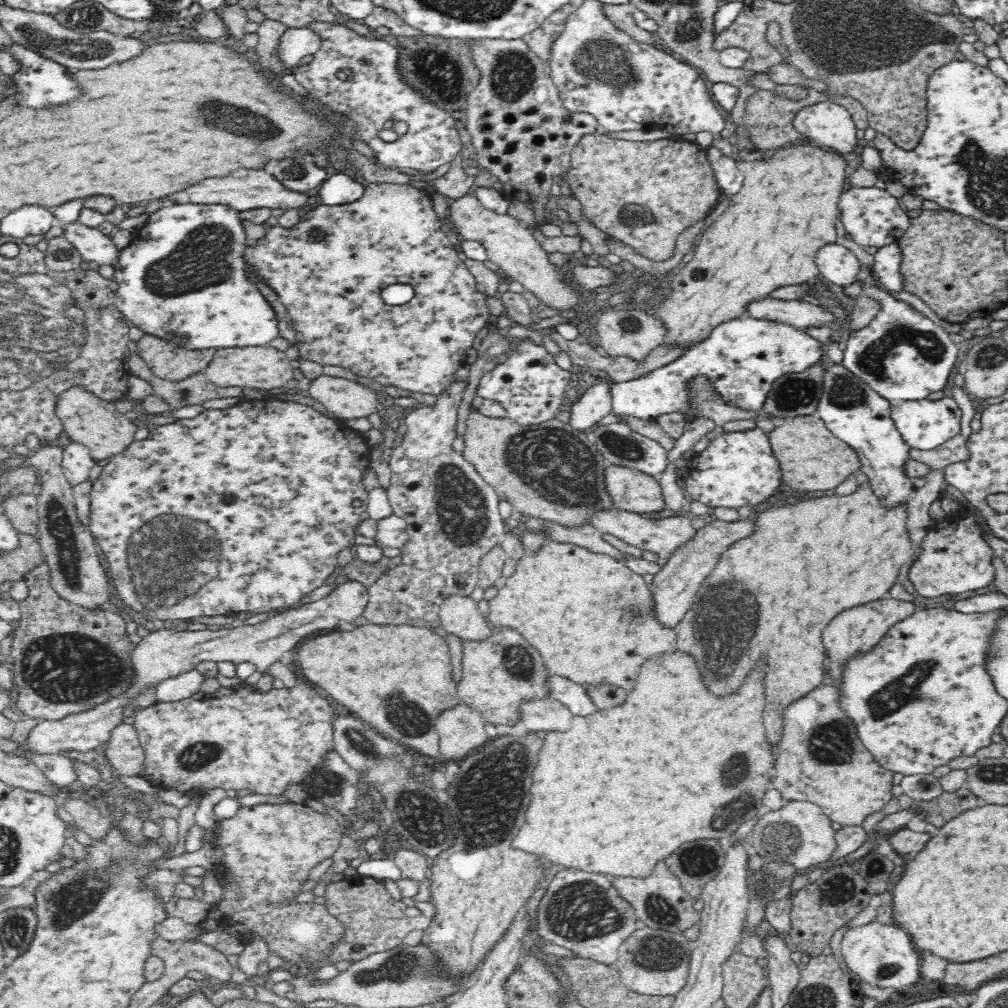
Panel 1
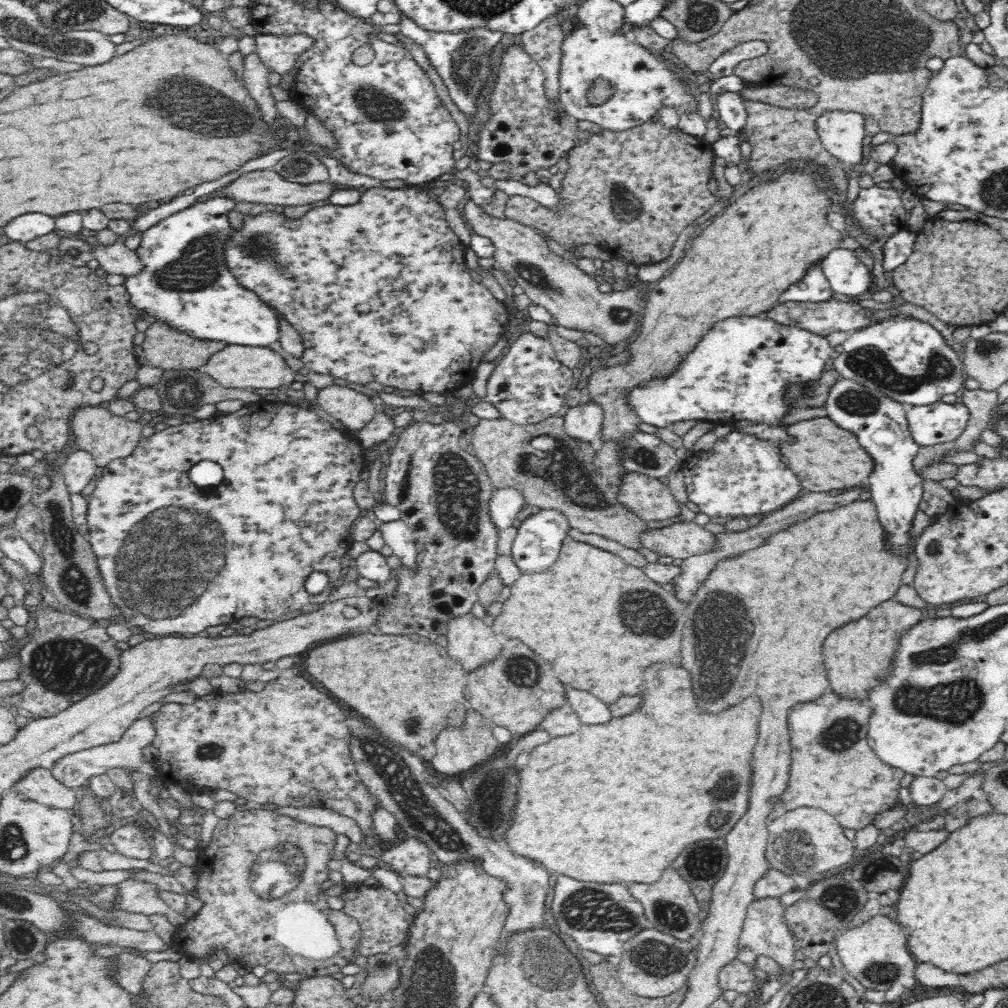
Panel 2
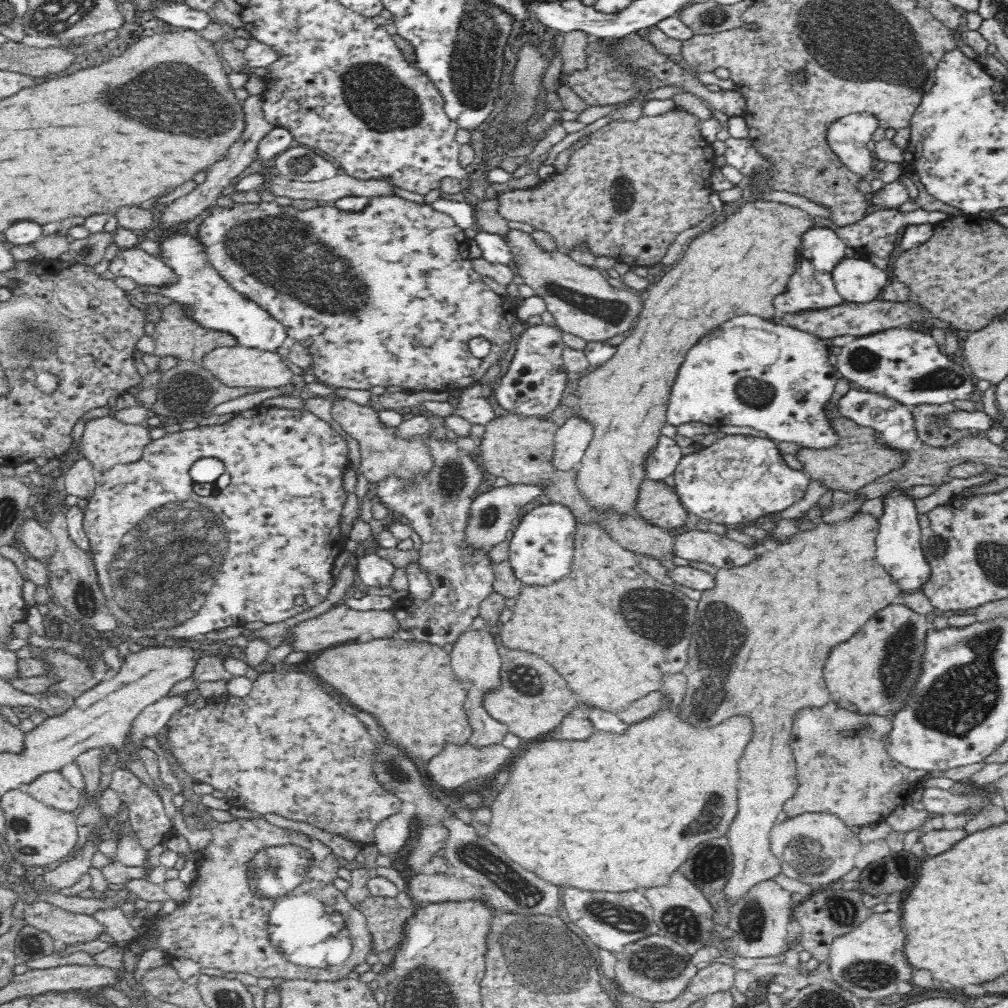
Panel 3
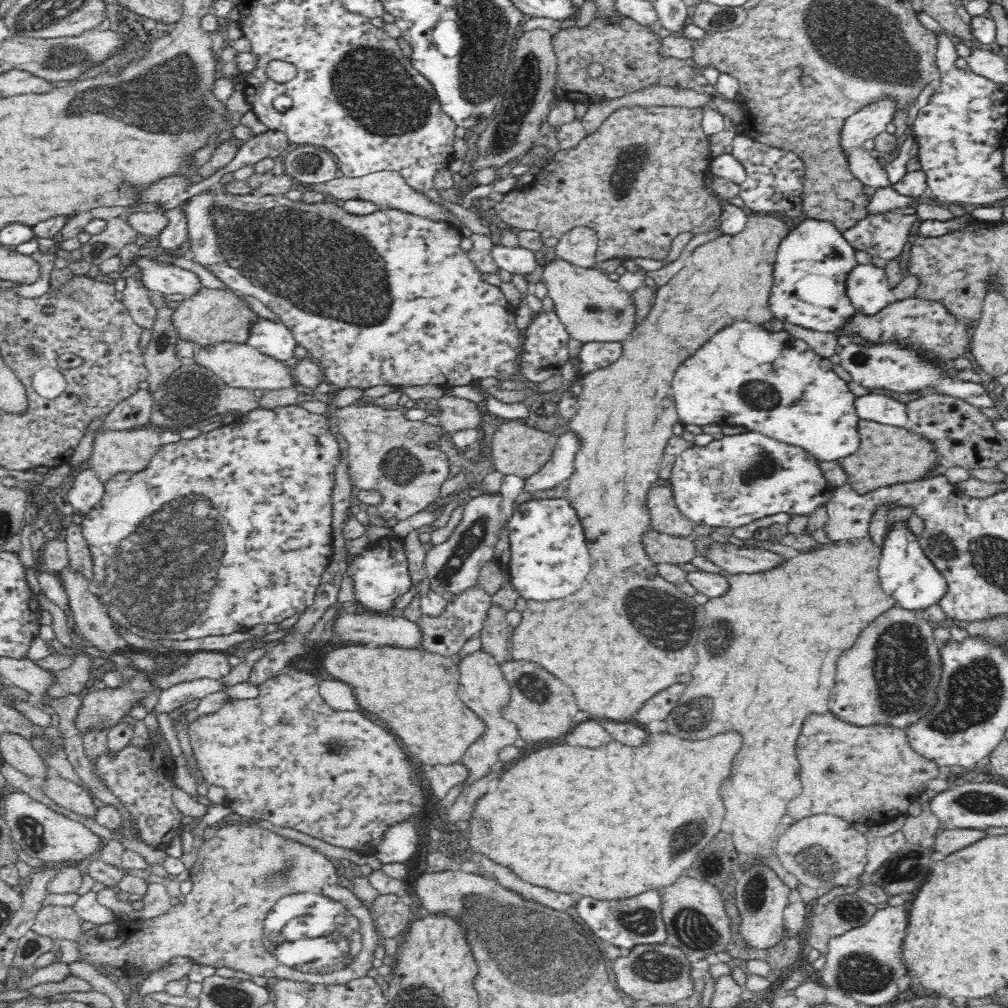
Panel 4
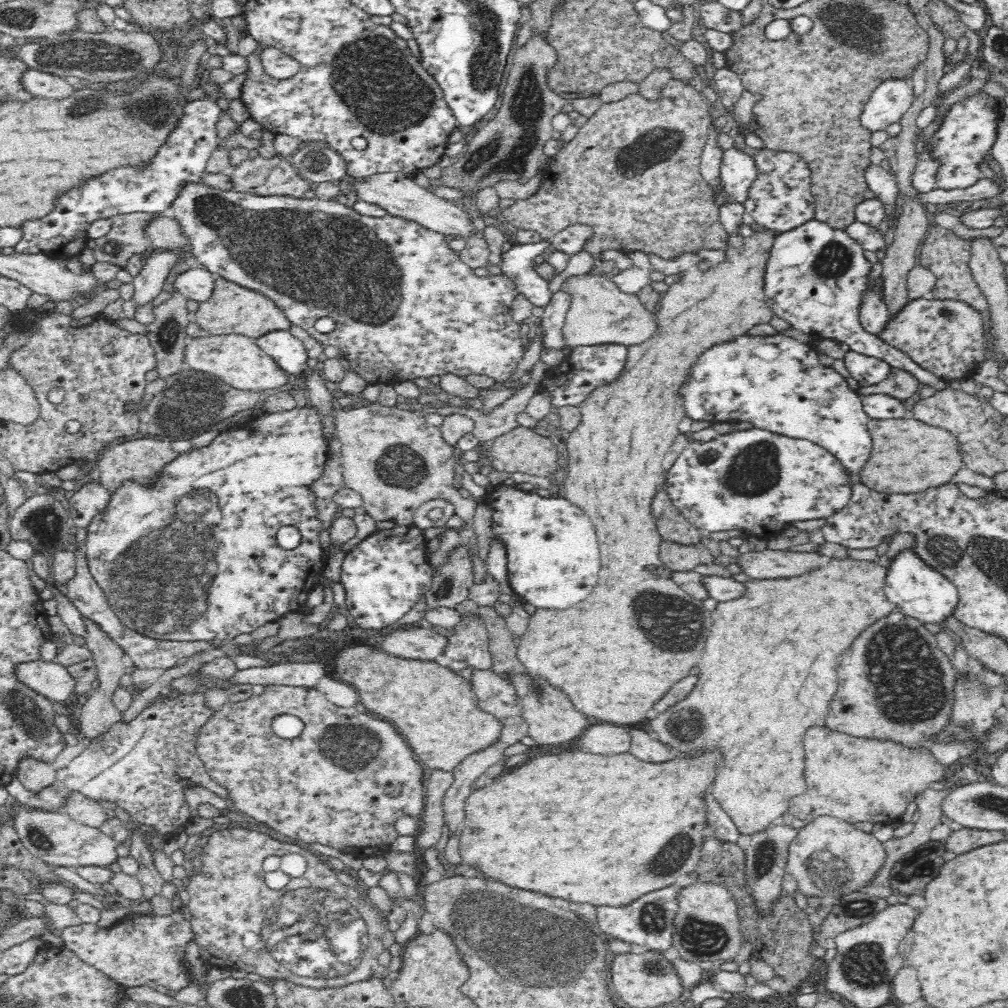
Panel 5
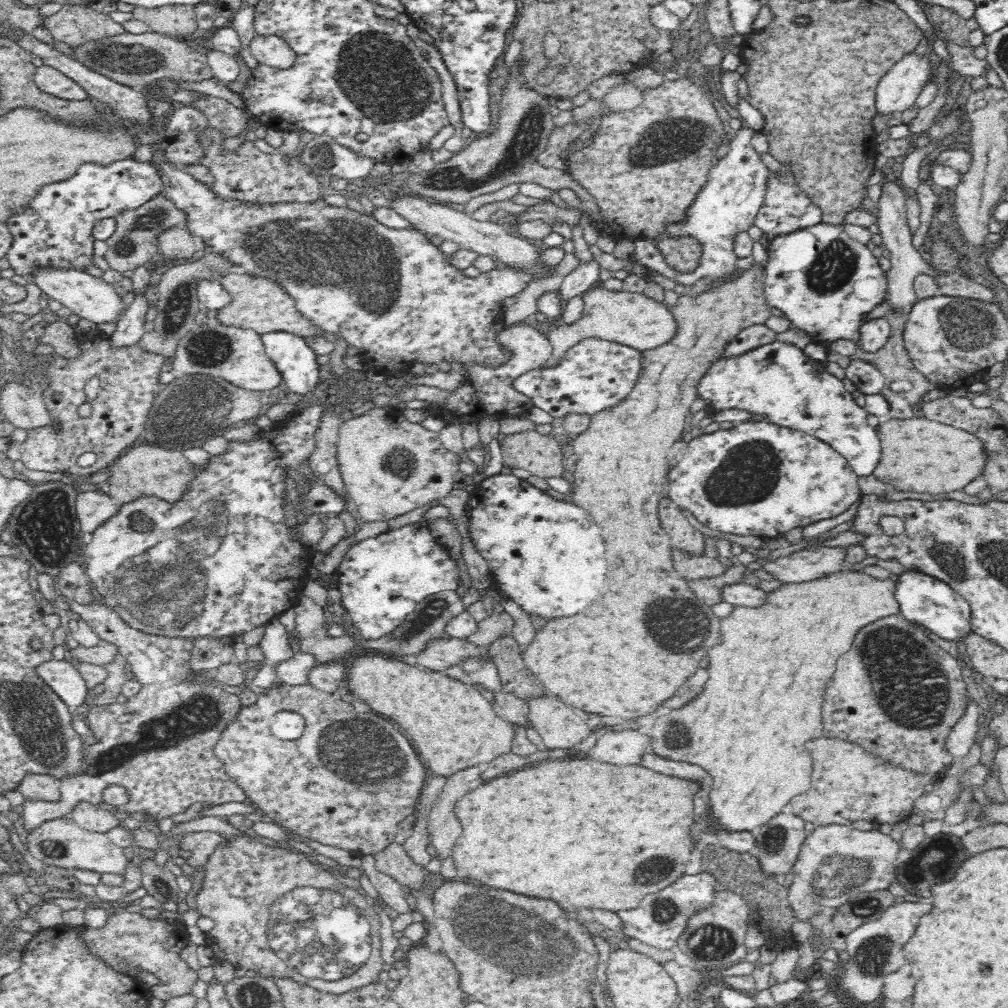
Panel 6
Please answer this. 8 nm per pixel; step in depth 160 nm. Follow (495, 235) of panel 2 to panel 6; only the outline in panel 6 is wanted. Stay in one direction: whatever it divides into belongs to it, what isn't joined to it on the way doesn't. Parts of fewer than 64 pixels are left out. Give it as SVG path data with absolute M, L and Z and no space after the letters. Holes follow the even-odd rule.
M595 285L582 295L582 300L584 309L579 320L548 332L547 338L553 347L553 353L544 366L556 364L570 347L576 346L584 338L602 338L646 351L670 343L679 334L679 322L674 319L672 310L664 302L646 298L643 293L631 294L623 290L612 292Z

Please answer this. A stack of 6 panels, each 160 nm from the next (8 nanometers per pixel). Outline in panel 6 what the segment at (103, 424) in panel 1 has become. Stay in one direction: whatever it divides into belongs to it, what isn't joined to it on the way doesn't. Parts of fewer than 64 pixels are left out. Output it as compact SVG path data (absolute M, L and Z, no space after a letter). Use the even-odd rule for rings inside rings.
M140 444L128 448L110 466L112 476L104 488L119 503L128 504L142 496L151 496L168 504L176 504L188 492L192 480L196 478L194 465L184 456L183 450L164 449L160 446Z

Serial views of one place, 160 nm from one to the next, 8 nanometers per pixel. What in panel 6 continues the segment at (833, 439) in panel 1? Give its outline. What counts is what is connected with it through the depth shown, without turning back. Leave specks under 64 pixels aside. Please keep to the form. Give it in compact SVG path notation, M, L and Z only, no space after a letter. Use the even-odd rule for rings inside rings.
M928 417L885 419L882 426L876 427L876 432L880 432L878 436L882 440L882 456L873 474L900 491L924 494L961 491L972 480L984 475L990 460L986 441L964 429Z

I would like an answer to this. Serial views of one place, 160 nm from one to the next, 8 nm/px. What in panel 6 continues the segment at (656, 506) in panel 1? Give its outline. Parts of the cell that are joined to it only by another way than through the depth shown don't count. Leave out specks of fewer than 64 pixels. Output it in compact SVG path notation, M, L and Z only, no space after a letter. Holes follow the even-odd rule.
M672 499L660 502L660 522L671 538L673 549L690 554L703 554L707 537L690 524L682 508Z

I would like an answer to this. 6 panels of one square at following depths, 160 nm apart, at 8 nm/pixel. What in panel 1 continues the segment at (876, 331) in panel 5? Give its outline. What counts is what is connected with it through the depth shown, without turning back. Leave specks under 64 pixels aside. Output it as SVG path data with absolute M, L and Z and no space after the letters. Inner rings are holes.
M840 244L820 248L815 262L820 276L843 289L857 282L863 270L863 264L860 264L854 252Z

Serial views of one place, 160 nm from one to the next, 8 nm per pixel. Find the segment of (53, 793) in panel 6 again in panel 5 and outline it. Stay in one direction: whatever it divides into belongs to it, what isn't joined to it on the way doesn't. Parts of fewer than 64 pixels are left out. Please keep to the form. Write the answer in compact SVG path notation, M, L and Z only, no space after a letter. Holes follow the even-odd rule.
M25 759L20 762L16 774L16 781L26 791L40 793L46 788L50 789L56 781L56 771L51 765L43 761Z

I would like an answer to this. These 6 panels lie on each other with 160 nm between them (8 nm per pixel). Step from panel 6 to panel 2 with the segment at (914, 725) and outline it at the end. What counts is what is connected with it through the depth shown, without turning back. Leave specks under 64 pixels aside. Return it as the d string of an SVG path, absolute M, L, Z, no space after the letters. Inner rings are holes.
M888 600L884 606L876 606L868 618L844 626L844 630L836 630L836 634L824 642L824 666L830 690L842 698L868 703L870 692L894 676L894 658L900 648L900 638L922 620L924 614L920 609Z

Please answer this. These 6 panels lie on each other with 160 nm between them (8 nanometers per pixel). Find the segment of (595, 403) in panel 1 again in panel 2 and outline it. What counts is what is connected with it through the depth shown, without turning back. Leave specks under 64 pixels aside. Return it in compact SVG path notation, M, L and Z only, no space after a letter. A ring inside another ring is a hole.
M594 403L565 408L561 415L565 435L573 442L589 444L601 431L601 408Z

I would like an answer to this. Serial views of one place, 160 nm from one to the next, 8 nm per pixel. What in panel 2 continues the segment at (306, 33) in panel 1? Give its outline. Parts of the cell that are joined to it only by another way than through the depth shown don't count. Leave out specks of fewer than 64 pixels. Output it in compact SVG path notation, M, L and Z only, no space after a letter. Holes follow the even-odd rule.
M257 34L255 40L255 54L258 61L266 68L290 77L294 75L296 60L302 51L311 44L311 38L305 34L281 36L276 34Z

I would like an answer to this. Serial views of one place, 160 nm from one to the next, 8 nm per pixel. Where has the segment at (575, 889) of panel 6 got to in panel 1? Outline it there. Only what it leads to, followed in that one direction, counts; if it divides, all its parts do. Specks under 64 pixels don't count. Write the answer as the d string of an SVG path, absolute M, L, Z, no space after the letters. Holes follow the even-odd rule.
M660 654L656 658L650 658L638 676L638 684L634 692L630 692L630 698L626 704L602 710L596 716L588 718L574 718L574 726L568 732L547 732L542 740L540 752L538 752L538 764L532 770L532 786L530 786L530 804L526 810L524 826L520 826L518 834L512 841L516 850L532 852L536 856L546 858L554 866L562 866L564 869L574 868L584 873L605 875L608 878L633 877L649 878L654 873L658 862L664 861L674 850L683 844L704 839L726 840L732 836L738 826L755 818L758 810L763 806L762 800L765 792L770 788L771 772L774 764L774 756L770 754L768 746L764 746L764 684L756 674L744 682L742 690L738 694L732 694L732 698L722 698L716 702L708 690L700 684L700 672L690 656L686 654Z

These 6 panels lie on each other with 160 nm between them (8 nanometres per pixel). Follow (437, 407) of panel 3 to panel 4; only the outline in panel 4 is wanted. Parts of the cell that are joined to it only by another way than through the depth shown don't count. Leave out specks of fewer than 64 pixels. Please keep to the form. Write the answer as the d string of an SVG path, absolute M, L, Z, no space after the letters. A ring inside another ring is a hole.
M443 394L438 400L440 409L439 424L446 434L452 435L460 430L474 430L482 425L483 414L479 406L458 398L454 394Z

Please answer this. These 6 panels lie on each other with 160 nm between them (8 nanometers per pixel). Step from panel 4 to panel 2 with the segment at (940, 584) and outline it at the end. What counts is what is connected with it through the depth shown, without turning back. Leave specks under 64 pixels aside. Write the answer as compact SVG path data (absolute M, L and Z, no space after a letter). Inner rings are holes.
M840 378L830 391L822 413L838 425L854 431L860 445L874 457L874 472L868 476L866 483L870 485L871 499L877 508L881 532L886 542L885 550L896 558L908 560L912 556L913 542L910 530L914 528L918 504L923 499L924 478L912 468L914 455L920 445L912 437L904 404L846 378Z

